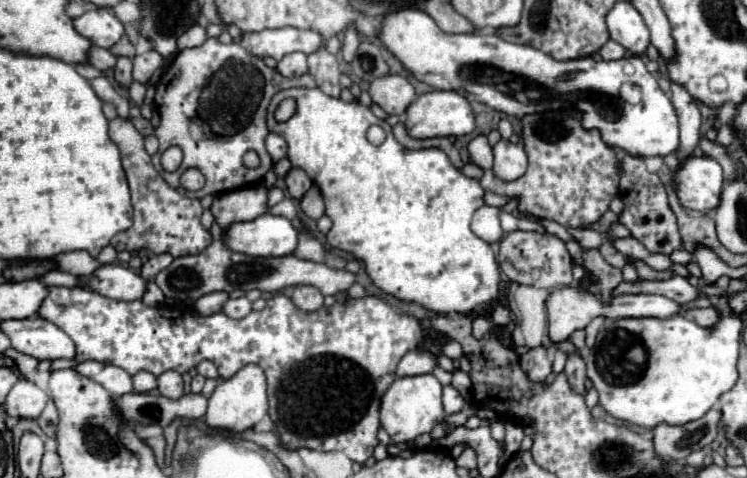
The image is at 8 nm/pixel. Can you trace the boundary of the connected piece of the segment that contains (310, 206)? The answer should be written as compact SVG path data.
M313 185L313 187L307 191L307 195L301 199L301 209L303 209L303 213L305 213L307 217L311 217L311 219L323 217L325 205L323 205L323 197L321 197L321 193L319 193L319 189L317 189L315 185Z

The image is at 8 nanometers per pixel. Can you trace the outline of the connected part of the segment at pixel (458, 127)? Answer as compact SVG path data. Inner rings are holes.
M431 91L419 95L405 111L405 129L413 139L429 137L459 137L475 129L475 115L465 97L455 91Z

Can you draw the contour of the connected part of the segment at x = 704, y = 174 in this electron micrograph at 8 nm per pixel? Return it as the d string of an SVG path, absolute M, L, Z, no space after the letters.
M689 157L677 171L677 195L685 209L709 213L719 207L723 169L711 157Z

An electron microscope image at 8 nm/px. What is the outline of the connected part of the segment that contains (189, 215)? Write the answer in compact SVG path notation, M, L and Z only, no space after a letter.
M115 117L113 121L109 121L109 137L119 147L133 203L133 225L127 231L115 235L115 239L111 239L111 245L117 251L133 253L139 249L147 249L151 255L169 253L173 257L199 255L199 251L207 249L213 243L213 237L211 231L207 231L199 221L203 213L199 199L185 197L165 183L165 179L155 171L151 157L143 147L143 135L127 119Z

